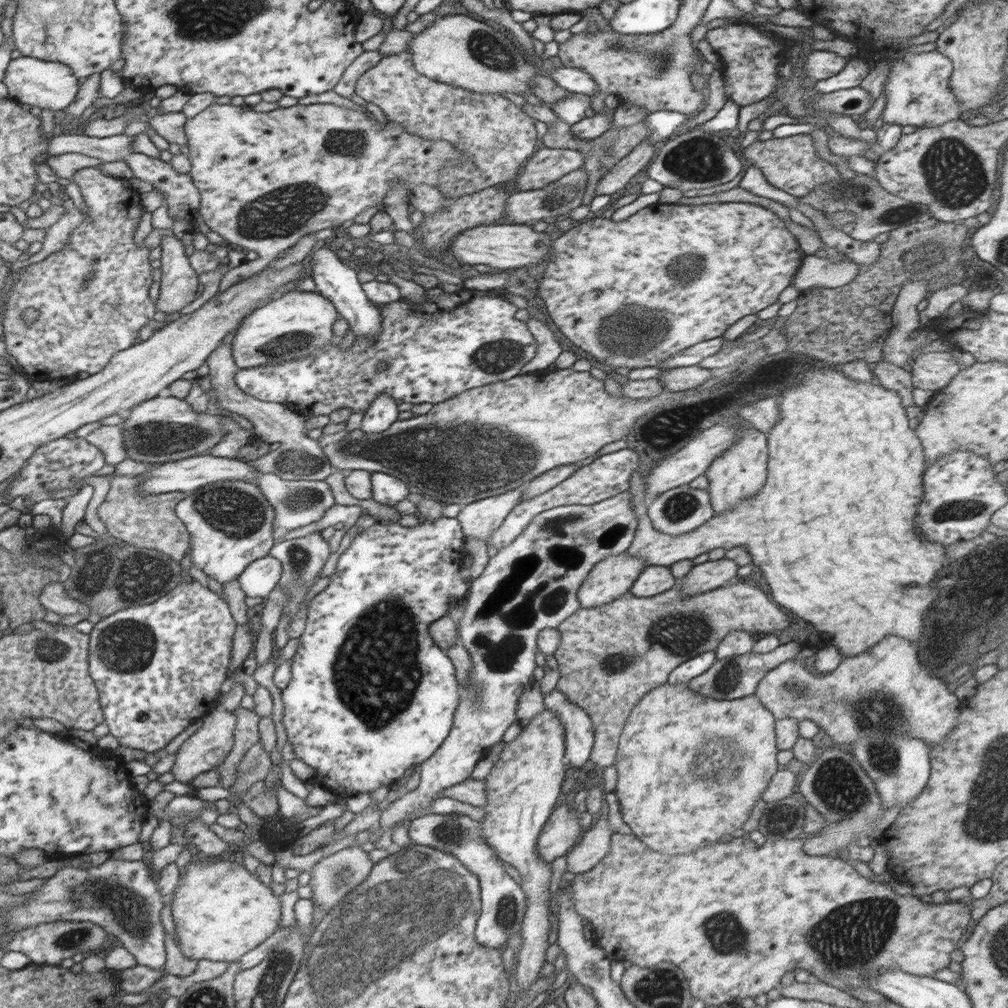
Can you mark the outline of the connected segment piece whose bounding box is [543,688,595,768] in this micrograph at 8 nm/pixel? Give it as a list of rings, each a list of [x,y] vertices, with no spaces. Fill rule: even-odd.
[[[557,688],[544,694],[543,703],[545,708],[557,714],[564,727],[566,763],[582,768],[594,744],[591,717],[584,709],[573,705]]]

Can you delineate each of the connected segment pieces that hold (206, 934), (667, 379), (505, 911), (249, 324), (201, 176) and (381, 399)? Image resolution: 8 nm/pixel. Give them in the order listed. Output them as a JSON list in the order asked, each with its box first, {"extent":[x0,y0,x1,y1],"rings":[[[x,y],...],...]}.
[{"extent":[171,861,282,962],"rings":[[[194,861],[175,886],[171,913],[178,936],[179,947],[186,958],[194,960],[213,960],[214,962],[236,962],[253,948],[260,946],[277,931],[282,916],[280,897],[270,889],[269,884],[262,884],[249,870],[234,862]]]},{"extent":[658,365,714,392],"rings":[[[700,365],[678,367],[670,369],[658,376],[662,381],[664,388],[671,392],[682,392],[684,390],[693,390],[713,381],[714,377],[710,369]]]},{"extent":[409,813,526,950],"rings":[[[458,813],[425,814],[411,819],[409,839],[412,844],[430,847],[453,854],[470,872],[477,876],[480,885],[481,913],[477,918],[475,938],[488,948],[505,950],[508,937],[519,932],[524,918],[526,899],[522,887],[506,872],[496,851],[483,839],[480,821]]]},{"extent":[231,290,341,369],"rings":[[[316,290],[289,291],[251,313],[241,322],[231,342],[233,357],[240,369],[280,364],[310,356],[321,348],[327,348],[336,339],[332,328],[336,320],[341,318],[332,301]]]},{"extent":[184,104,464,268],"rings":[[[218,104],[211,105],[209,108],[206,108],[203,112],[200,112],[197,116],[193,118],[187,118],[186,125],[184,125],[184,132],[187,138],[188,150],[189,150],[189,159],[191,162],[191,170],[190,174],[193,179],[193,184],[198,189],[198,193],[200,193],[201,201],[199,211],[201,212],[201,216],[204,219],[204,222],[209,226],[210,230],[213,232],[217,232],[222,236],[223,240],[227,243],[237,244],[242,248],[245,248],[248,251],[252,250],[252,252],[256,252],[257,256],[260,256],[260,260],[262,260],[262,268],[266,266],[266,264],[270,264],[271,261],[280,256],[281,253],[284,253],[286,249],[289,249],[300,237],[304,235],[315,233],[318,230],[324,230],[324,228],[332,228],[338,226],[338,224],[342,224],[346,222],[346,220],[352,220],[356,218],[361,212],[364,210],[376,206],[382,208],[383,198],[386,196],[386,193],[390,192],[390,188],[392,188],[392,184],[402,184],[402,186],[406,186],[409,191],[416,188],[416,186],[420,186],[420,184],[428,184],[428,186],[432,186],[434,188],[440,188],[440,168],[444,168],[444,165],[455,165],[464,154],[461,154],[457,148],[454,148],[449,142],[445,140],[426,140],[417,134],[410,134],[409,132],[405,132],[403,126],[398,125],[398,123],[388,123],[388,119],[386,119],[386,124],[384,125],[384,129],[382,128],[382,124],[378,123],[374,116],[370,113],[370,116],[367,116],[366,113],[357,112],[356,110],[349,110],[348,108],[341,108],[340,106],[334,106],[334,104],[310,104],[309,106],[292,106],[291,108],[278,108],[277,110],[272,110],[272,112],[254,112],[254,110],[244,110],[244,106],[219,106]]]},{"extent":[361,393,398,434],"rings":[[[378,393],[365,408],[361,428],[366,434],[382,433],[398,420],[398,403],[389,394]]]}]

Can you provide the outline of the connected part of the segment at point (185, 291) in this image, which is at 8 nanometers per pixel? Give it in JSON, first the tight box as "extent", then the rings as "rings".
{"extent":[156,235,198,314],"rings":[[[164,235],[161,238],[161,285],[159,289],[159,297],[156,301],[157,310],[174,314],[174,312],[182,312],[186,305],[189,305],[195,298],[198,288],[198,274],[191,267],[189,257],[184,253],[185,246],[175,236]]]}

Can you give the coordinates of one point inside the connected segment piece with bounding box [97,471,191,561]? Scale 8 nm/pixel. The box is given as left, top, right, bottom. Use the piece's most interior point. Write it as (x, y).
(151, 521)

